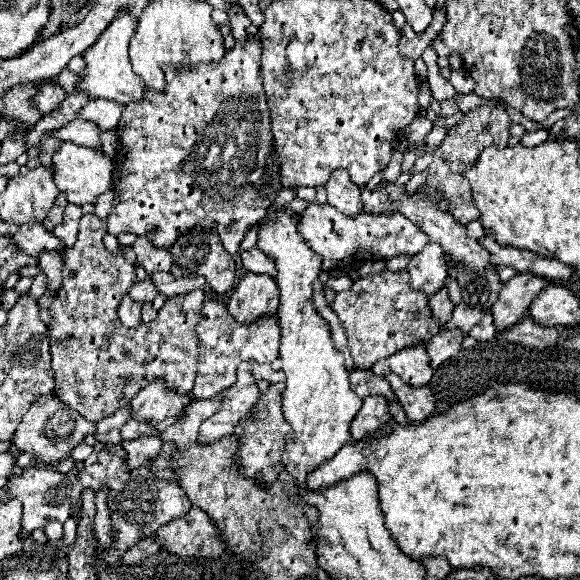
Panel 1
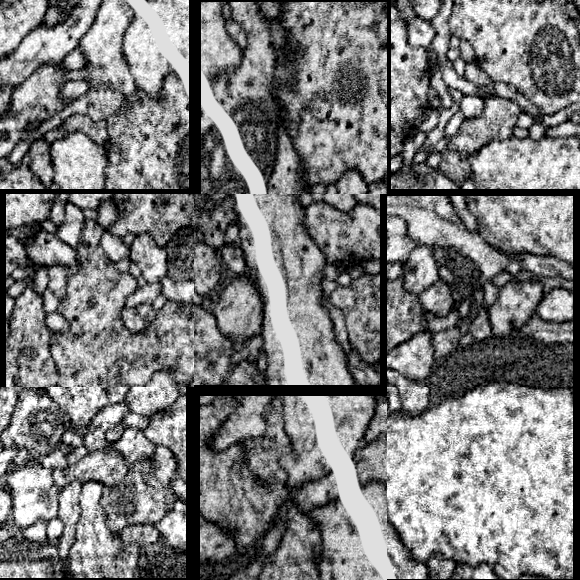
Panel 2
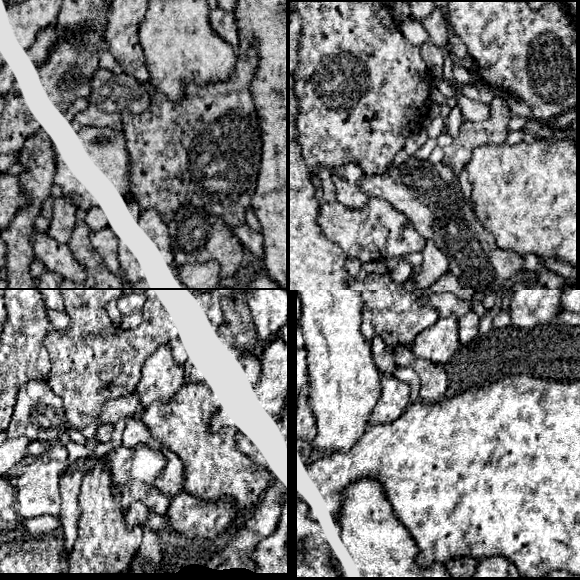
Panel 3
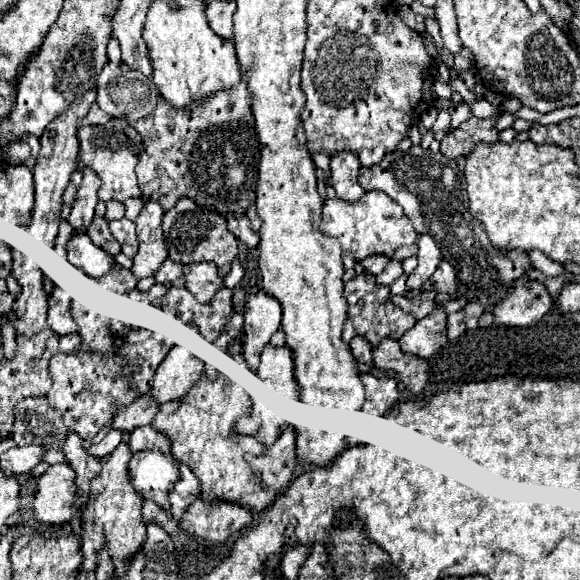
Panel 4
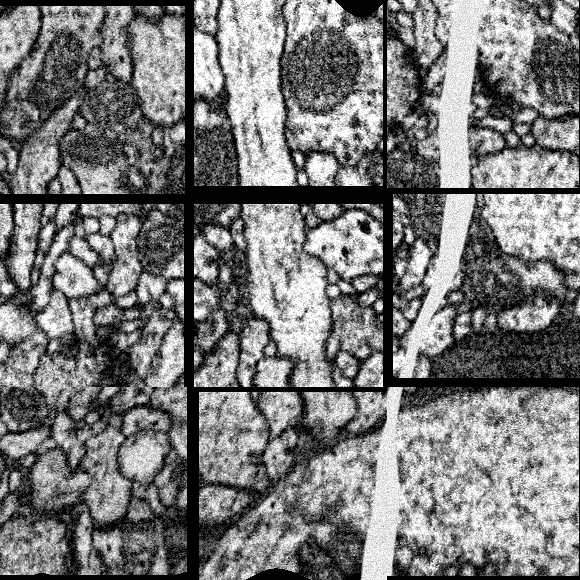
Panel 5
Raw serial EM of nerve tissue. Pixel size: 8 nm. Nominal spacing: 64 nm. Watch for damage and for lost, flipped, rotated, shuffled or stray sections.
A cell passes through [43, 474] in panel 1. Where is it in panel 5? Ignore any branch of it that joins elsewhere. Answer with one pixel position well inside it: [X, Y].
[53, 487]

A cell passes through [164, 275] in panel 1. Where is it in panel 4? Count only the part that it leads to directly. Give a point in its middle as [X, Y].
[203, 280]

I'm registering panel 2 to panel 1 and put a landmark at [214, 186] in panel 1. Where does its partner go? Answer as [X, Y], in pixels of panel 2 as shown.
[214, 191]

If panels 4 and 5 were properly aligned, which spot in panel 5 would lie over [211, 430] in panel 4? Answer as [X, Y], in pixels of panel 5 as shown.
[212, 426]

